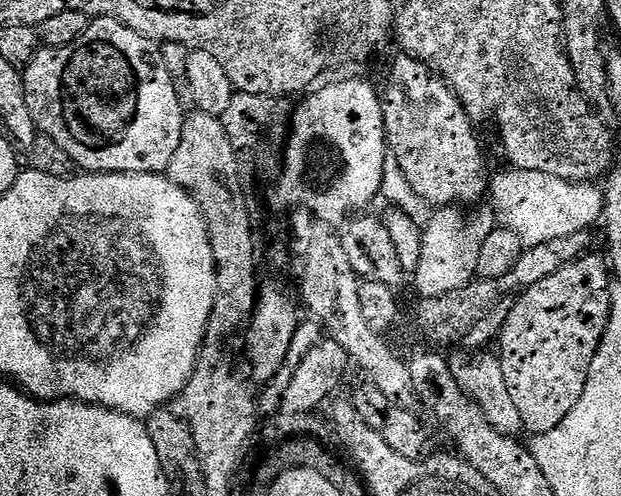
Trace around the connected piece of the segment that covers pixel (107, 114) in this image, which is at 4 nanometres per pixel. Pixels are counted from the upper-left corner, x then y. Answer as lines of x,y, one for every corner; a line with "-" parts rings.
111,16
91,19
88,30
84,30
84,34
80,38
76,38
76,42
72,42
72,46
42,48
37,51
34,60
24,69
24,79
28,110
32,110
32,118
35,126
38,127
39,133
52,138
52,142
56,142
56,146
60,146
60,150
64,150
64,154
68,154
70,161
77,167
78,164
82,167
79,169
83,173
156,172
162,174
169,169
172,154
176,154
176,146
180,146
180,134
186,121
184,111
182,112
184,101
176,94
176,86
172,86
172,78
168,75
168,70
164,66
161,47
149,36
132,30
127,24
121,24
118,20
113,20

